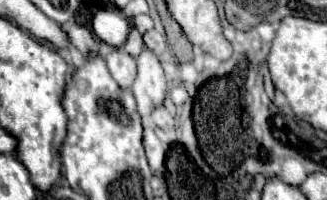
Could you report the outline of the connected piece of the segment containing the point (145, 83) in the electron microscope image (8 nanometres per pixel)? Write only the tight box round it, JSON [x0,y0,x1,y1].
[131,45,167,115]

